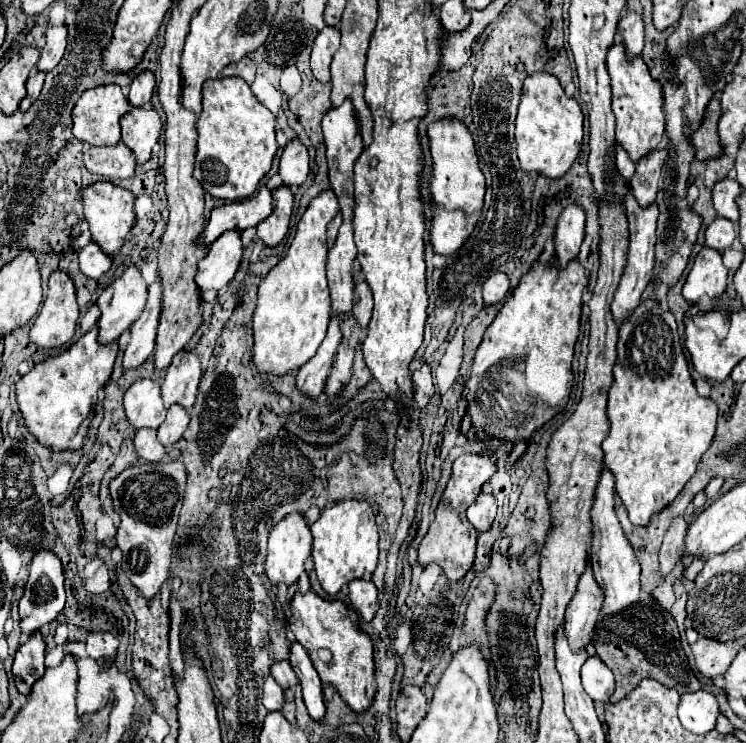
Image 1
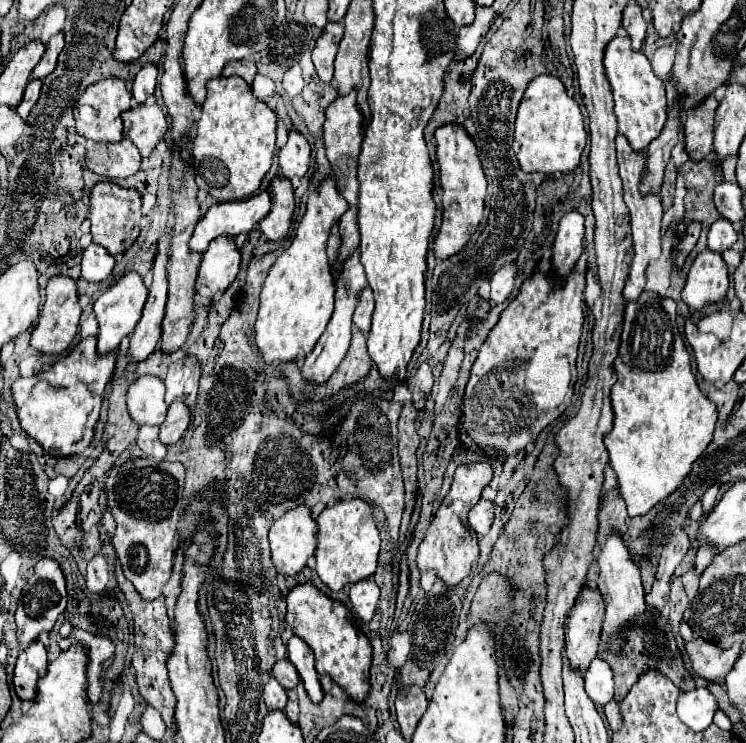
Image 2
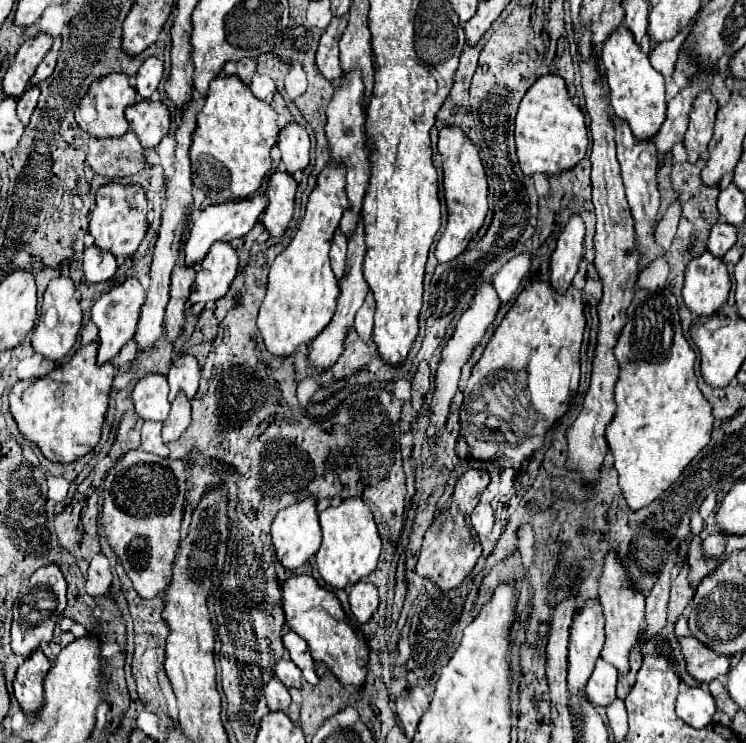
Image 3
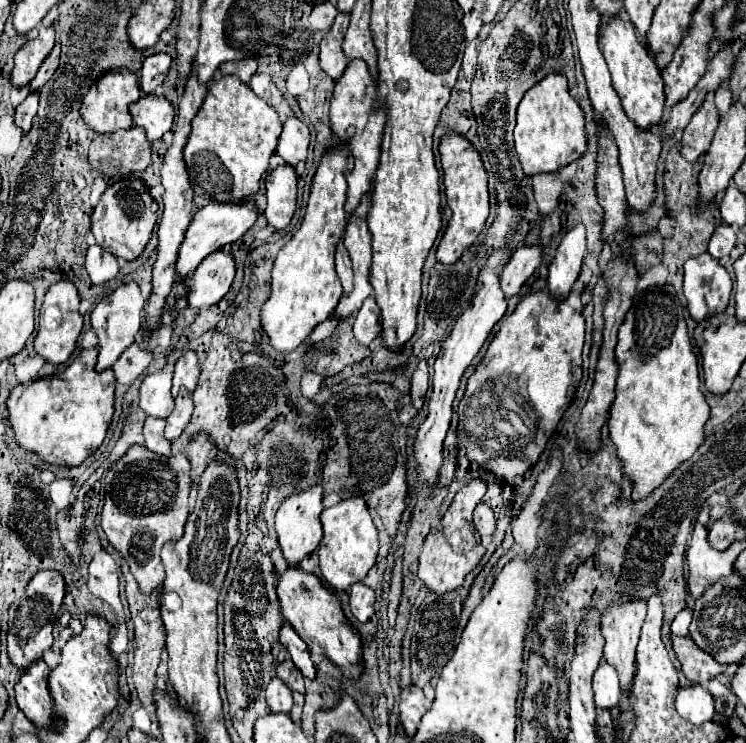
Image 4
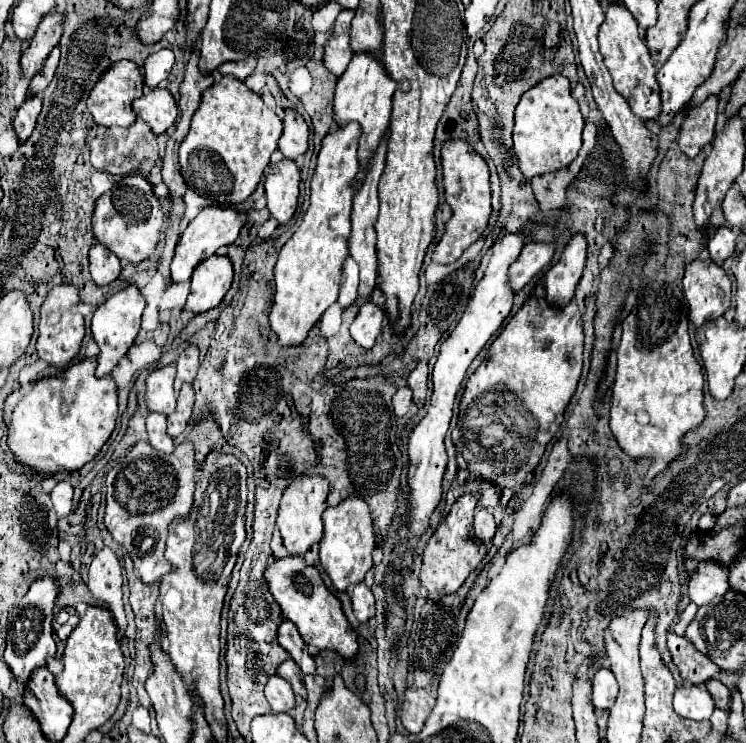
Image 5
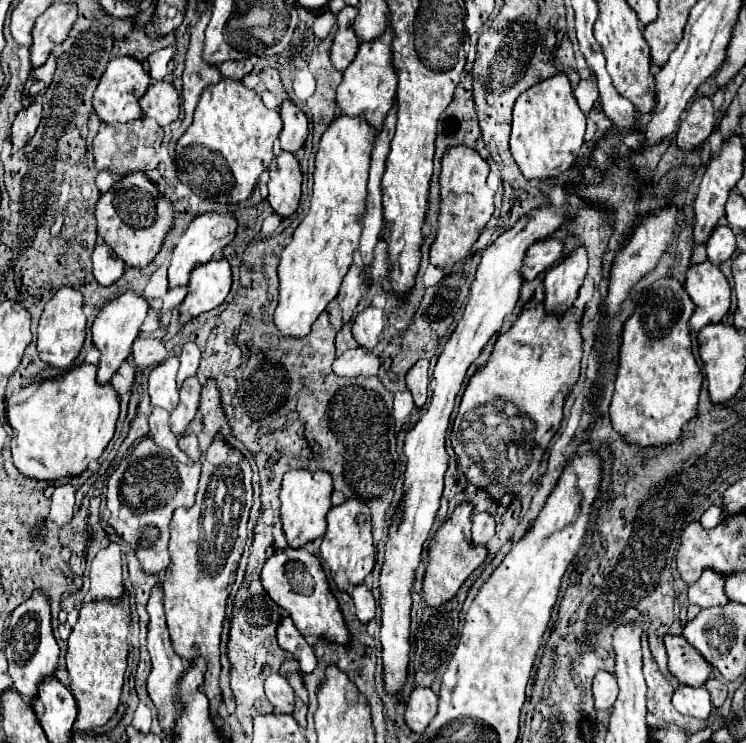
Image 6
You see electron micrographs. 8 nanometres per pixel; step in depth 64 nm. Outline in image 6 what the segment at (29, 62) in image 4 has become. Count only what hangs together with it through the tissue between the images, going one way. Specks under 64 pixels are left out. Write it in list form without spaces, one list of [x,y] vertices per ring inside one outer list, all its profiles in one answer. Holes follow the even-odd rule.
[[[54,2],[34,24],[32,38],[34,44],[30,46],[32,66],[42,66],[52,52],[54,46],[62,44],[72,30],[72,24],[78,18],[78,10],[74,2]]]

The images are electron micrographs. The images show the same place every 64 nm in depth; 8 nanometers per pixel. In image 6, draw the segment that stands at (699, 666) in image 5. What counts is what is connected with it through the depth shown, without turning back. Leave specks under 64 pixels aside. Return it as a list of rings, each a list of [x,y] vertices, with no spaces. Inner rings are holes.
[[[666,634],[664,636],[666,652],[668,652],[668,668],[674,678],[678,678],[680,684],[686,686],[704,686],[708,680],[712,666],[692,648],[684,636]]]

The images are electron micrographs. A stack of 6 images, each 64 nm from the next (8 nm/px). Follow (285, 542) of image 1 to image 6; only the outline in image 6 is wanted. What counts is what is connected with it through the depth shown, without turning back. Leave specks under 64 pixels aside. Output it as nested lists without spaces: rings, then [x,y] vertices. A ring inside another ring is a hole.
[[[290,470],[284,474],[282,492],[280,492],[280,514],[282,514],[282,528],[290,546],[300,548],[326,532],[326,514],[332,508],[332,476],[326,470]]]

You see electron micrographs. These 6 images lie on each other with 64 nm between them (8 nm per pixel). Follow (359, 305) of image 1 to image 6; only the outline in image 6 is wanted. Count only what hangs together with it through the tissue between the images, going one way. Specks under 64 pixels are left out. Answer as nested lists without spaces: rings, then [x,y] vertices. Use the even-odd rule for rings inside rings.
[[[368,306],[366,310],[362,310],[352,324],[354,340],[368,350],[378,346],[382,330],[384,330],[384,312],[374,306]]]

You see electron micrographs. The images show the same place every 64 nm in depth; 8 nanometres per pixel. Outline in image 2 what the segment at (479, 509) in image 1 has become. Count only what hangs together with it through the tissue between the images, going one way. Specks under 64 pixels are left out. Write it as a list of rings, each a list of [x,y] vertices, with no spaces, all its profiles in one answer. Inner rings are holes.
[[[480,500],[468,514],[468,522],[470,526],[480,534],[488,534],[492,522],[494,522],[494,502],[490,500]]]

